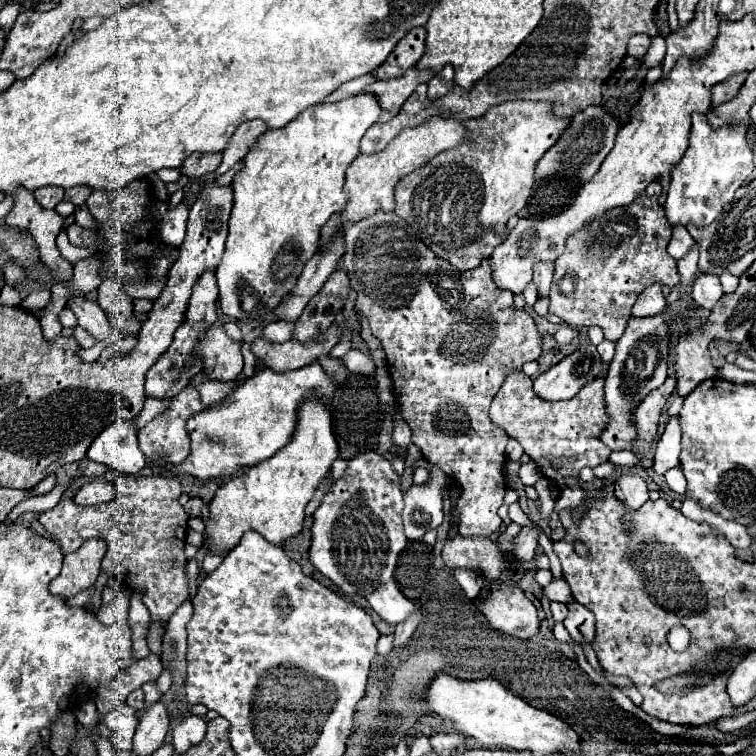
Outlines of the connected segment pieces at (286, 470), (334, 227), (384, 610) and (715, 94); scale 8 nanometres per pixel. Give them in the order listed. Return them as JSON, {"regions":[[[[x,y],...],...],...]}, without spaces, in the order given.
{"regions":[[[[306,399],[298,411],[298,425],[292,441],[274,457],[260,461],[244,475],[232,477],[220,485],[210,501],[210,523],[206,523],[202,545],[216,555],[224,555],[240,543],[246,531],[258,531],[264,539],[282,547],[286,539],[302,533],[304,509],[314,497],[318,483],[330,471],[334,459],[338,459],[338,445],[332,435],[330,411],[322,401]]],[[[432,117],[428,119],[424,125],[412,127],[412,129],[404,129],[398,137],[394,137],[388,145],[386,151],[374,153],[374,155],[364,155],[360,153],[352,165],[346,171],[346,193],[350,195],[350,201],[346,205],[346,211],[342,211],[340,215],[334,215],[328,225],[322,229],[322,243],[328,243],[334,235],[334,231],[338,231],[340,227],[344,227],[348,221],[358,221],[362,217],[368,217],[372,213],[376,213],[378,209],[384,211],[392,211],[394,209],[394,187],[396,183],[412,173],[414,169],[426,165],[426,161],[430,161],[434,155],[452,149],[456,145],[460,145],[462,141],[466,141],[466,127],[462,121],[452,121],[452,119],[444,119],[444,117]]],[[[388,581],[388,583],[380,585],[378,589],[374,589],[370,593],[368,601],[370,601],[372,609],[390,625],[396,625],[396,623],[408,619],[416,611],[414,603],[400,593],[400,589],[394,581]]],[[[744,71],[744,73],[738,73],[734,77],[728,77],[726,81],[714,85],[712,87],[712,105],[722,105],[722,103],[730,101],[738,93],[738,89],[742,87],[742,83],[746,81],[746,75],[748,73]]]]}

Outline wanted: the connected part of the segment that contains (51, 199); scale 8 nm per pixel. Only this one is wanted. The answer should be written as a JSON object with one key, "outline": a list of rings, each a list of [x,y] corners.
{"outline":[[[40,187],[34,191],[34,197],[44,209],[54,209],[64,199],[64,191],[60,187]]]}

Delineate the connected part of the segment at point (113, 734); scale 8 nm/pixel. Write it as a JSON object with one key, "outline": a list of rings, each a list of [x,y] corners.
{"outline":[[[118,705],[103,717],[110,729],[110,741],[116,751],[132,751],[132,737],[136,731],[136,709],[130,705]]]}

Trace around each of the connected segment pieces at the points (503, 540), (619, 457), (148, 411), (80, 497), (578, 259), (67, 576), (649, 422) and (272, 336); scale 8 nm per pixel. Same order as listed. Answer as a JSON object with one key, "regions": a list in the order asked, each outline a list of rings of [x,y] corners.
{"regions":[[[[508,523],[508,527],[500,533],[500,537],[498,537],[498,541],[496,541],[502,553],[510,553],[510,551],[512,551],[512,547],[514,547],[514,539],[516,539],[518,533],[520,533],[520,525],[516,525],[516,523]]],[[[628,450],[613,451],[610,455],[609,461],[614,465],[632,467],[640,465],[640,460],[635,456],[634,453]]],[[[148,397],[146,403],[144,403],[144,411],[134,421],[138,421],[138,427],[144,427],[150,419],[154,419],[158,413],[162,413],[164,409],[168,409],[168,405],[170,405],[170,401],[160,401],[160,399]]],[[[96,479],[96,481],[90,481],[90,483],[84,483],[74,501],[78,505],[98,505],[98,503],[108,503],[112,501],[116,495],[116,489],[110,481],[104,481],[104,479]]],[[[658,181],[650,183],[642,191],[642,197],[634,201],[634,205],[620,205],[618,209],[610,209],[610,213],[602,213],[598,221],[590,221],[586,229],[578,229],[574,237],[566,239],[566,249],[556,261],[556,273],[550,287],[550,313],[556,313],[564,323],[572,327],[598,325],[604,331],[604,339],[616,341],[618,337],[622,337],[622,329],[626,327],[636,297],[646,287],[650,287],[652,283],[676,287],[680,283],[676,261],[666,253],[668,241],[672,237],[672,227],[666,221],[664,209],[658,205],[660,189],[662,185],[658,185]]],[[[88,539],[78,551],[64,555],[62,571],[50,581],[50,593],[70,599],[76,593],[92,587],[100,575],[100,563],[106,553],[102,539]]],[[[668,377],[632,413],[636,429],[638,429],[638,439],[634,443],[634,453],[646,453],[648,451],[648,447],[654,441],[656,431],[658,431],[660,413],[662,413],[662,409],[666,405],[668,397],[674,393],[674,389],[676,389],[676,377]]],[[[294,319],[294,321],[288,321],[288,323],[276,321],[276,323],[268,325],[268,329],[262,331],[262,337],[270,339],[270,341],[274,341],[274,343],[284,343],[284,341],[290,339],[290,333],[294,331],[294,325],[296,325],[296,319]]]]}

